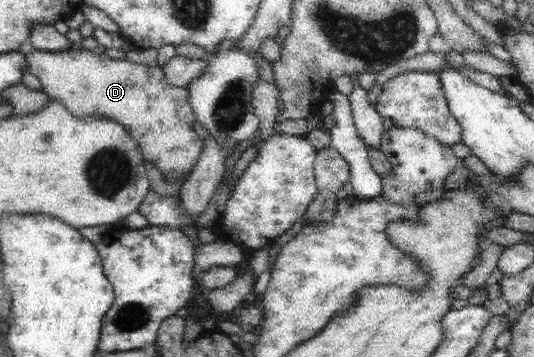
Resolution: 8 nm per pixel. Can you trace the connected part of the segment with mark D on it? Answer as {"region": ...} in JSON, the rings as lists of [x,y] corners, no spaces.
{"region":[[[26,46],[25,52],[26,71],[32,72],[40,80],[40,91],[48,95],[50,100],[60,102],[75,117],[83,119],[87,116],[103,116],[127,128],[140,145],[144,159],[152,161],[160,169],[164,180],[178,180],[195,167],[203,149],[203,137],[191,129],[191,124],[197,120],[191,105],[188,104],[188,90],[168,84],[167,77],[159,65],[134,65],[128,60],[110,59],[103,53],[83,49],[46,52]]]}

